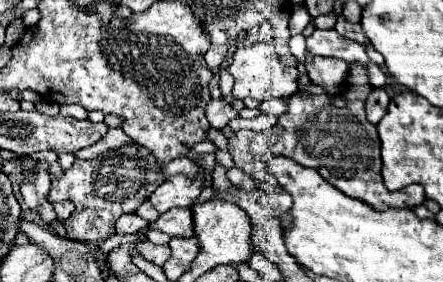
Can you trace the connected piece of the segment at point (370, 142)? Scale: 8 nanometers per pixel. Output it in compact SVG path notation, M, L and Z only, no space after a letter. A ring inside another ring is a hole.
M350 65L350 75L348 75L348 87L342 95L338 97L328 97L320 87L316 85L306 85L302 91L302 95L298 93L298 97L302 99L298 103L298 107L294 109L292 115L284 115L278 119L278 123L270 129L270 131L262 131L262 133L256 133L256 131L236 131L232 139L228 139L228 153L232 155L232 161L234 161L234 167L242 169L244 173L248 173L256 185L260 189L264 189L266 193L270 191L280 191L280 189L270 189L270 183L274 183L274 179L268 175L266 171L266 165L270 161L270 157L274 155L284 155L284 157L290 157L294 159L298 165L304 165L304 167L314 167L318 169L318 173L322 173L322 177L334 185L336 189L340 189L342 193L346 193L348 197L352 199L360 199L364 201L366 205L370 205L372 209L376 211L386 211L386 209L414 209L418 205L422 205L426 201L426 195L424 195L424 189L422 185L410 185L408 189L400 189L396 193L390 193L384 183L382 183L382 175L380 175L380 169L382 169L382 159L380 159L380 139L378 139L378 131L376 131L376 125L368 123L366 121L366 111L364 111L364 101L370 93L370 83L368 83L368 77L366 77L366 71L360 67L360 65ZM340 103L352 103L352 113L348 109L340 109Z

